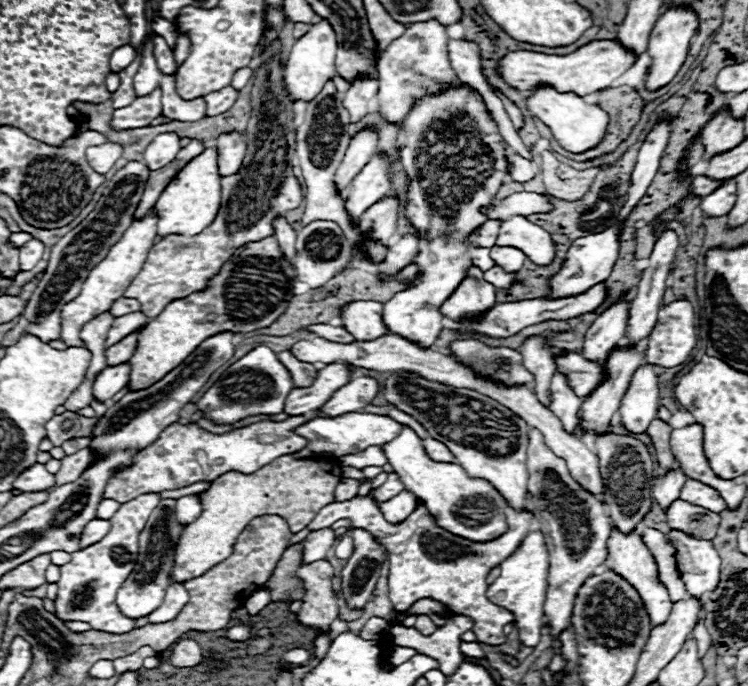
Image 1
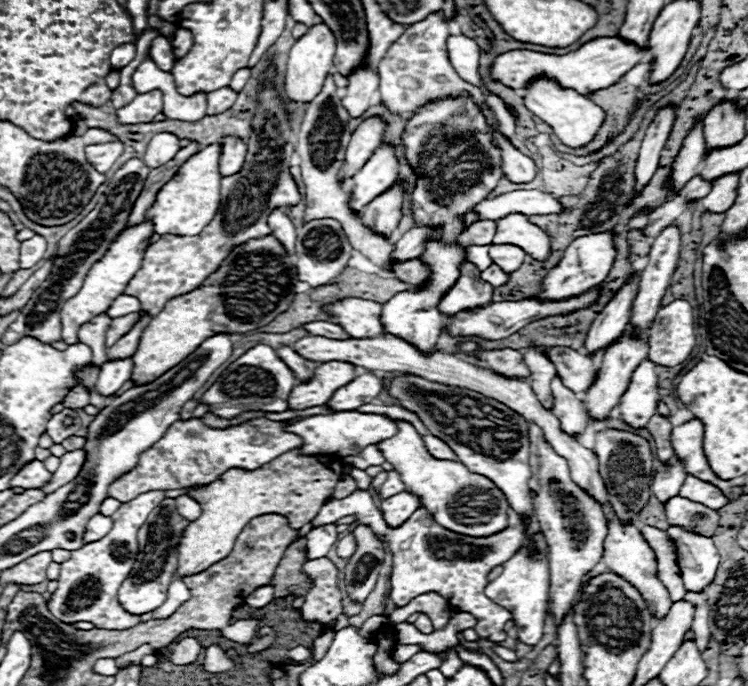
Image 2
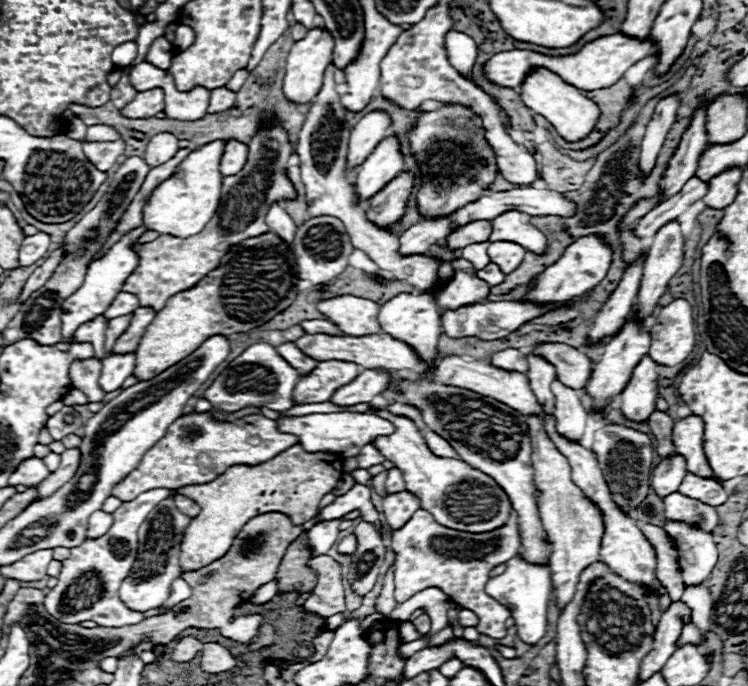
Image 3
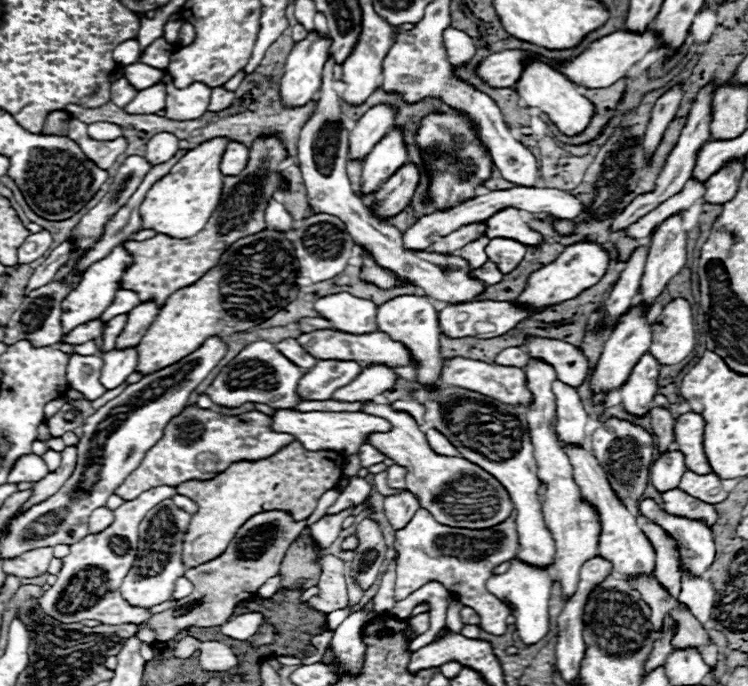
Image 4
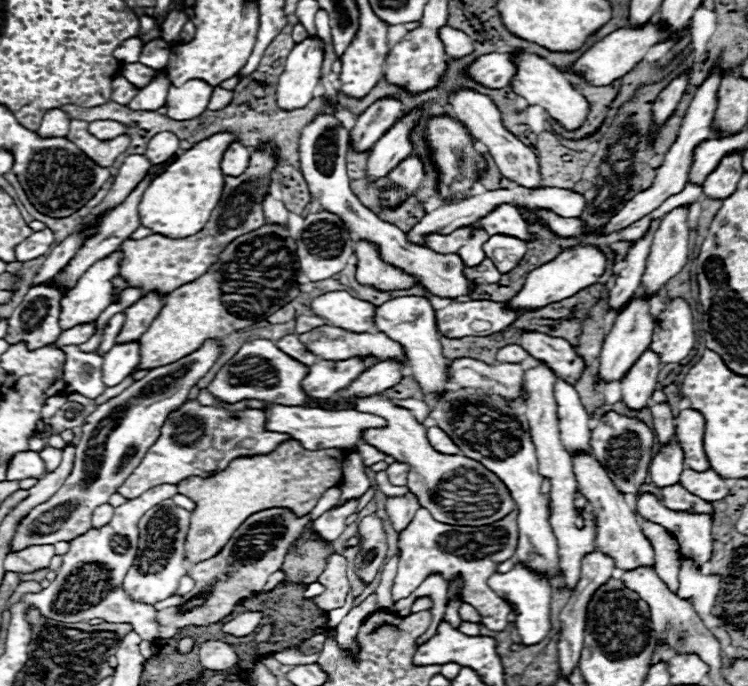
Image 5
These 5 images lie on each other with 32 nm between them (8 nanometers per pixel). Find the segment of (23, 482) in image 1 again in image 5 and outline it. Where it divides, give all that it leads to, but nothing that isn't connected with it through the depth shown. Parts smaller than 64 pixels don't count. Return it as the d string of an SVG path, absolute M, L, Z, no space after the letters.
M24 450L24 452L18 452L16 456L12 456L10 464L8 464L8 480L24 480L24 478L40 478L46 474L46 468L44 468L44 462L42 458L38 456L38 452L34 450Z

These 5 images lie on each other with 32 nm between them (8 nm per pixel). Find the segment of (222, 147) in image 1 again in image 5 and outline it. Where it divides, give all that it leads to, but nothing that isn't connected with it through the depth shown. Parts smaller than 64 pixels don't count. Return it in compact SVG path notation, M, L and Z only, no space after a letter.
M232 142L222 156L222 172L226 176L240 176L248 168L248 162L250 150L240 142Z

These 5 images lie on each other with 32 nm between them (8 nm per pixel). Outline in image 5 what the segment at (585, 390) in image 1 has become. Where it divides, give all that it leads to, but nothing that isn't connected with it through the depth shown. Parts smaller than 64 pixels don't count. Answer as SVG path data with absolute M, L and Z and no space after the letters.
M528 330L528 332L522 332L520 346L528 354L532 354L536 360L548 364L548 368L552 368L560 378L566 378L566 376L578 378L584 368L582 358L574 352L574 348L564 338Z

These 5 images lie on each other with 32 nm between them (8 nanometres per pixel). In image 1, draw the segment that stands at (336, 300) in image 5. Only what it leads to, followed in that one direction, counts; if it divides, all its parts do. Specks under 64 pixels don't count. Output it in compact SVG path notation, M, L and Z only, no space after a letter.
M354 300L342 308L340 322L356 340L374 340L390 334L382 322L382 308L382 302Z

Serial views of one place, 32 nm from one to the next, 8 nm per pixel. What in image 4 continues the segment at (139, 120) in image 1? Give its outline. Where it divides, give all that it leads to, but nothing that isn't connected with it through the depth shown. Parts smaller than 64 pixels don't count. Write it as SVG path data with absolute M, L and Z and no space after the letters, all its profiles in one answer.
M155 84L147 89L138 91L136 98L126 106L126 112L130 114L148 114L148 112L158 112L164 108L166 97L165 85Z

